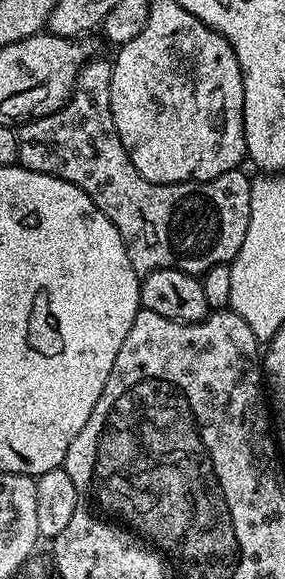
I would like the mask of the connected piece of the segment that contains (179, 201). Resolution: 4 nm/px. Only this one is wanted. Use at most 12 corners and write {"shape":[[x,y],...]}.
{"shape":[[89,58],[19,128],[19,166],[72,183],[141,277],[231,264],[252,179],[152,183]]}

